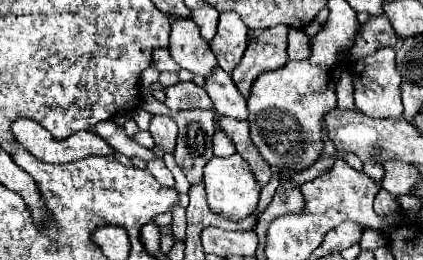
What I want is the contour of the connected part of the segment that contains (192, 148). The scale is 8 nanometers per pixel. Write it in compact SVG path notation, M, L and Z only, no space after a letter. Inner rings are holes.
M154 96L142 98L140 108L150 112L150 114L168 114L178 124L178 140L176 140L176 148L174 148L174 158L176 158L178 166L182 168L182 172L184 172L184 176L188 178L190 184L196 184L198 180L202 180L202 170L204 170L206 162L214 156L212 154L214 112L212 110L182 110L182 112L174 112L166 104L158 102Z

